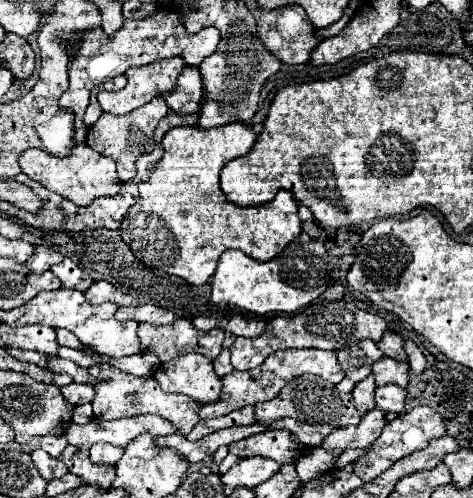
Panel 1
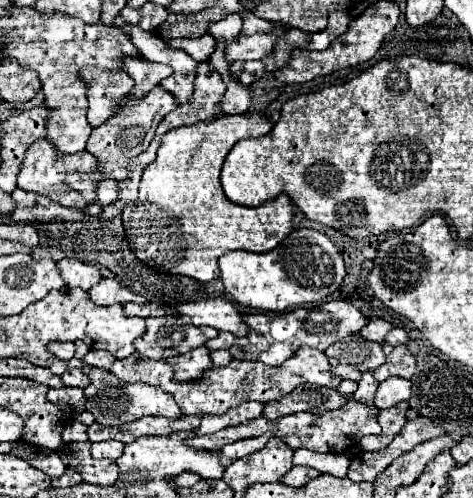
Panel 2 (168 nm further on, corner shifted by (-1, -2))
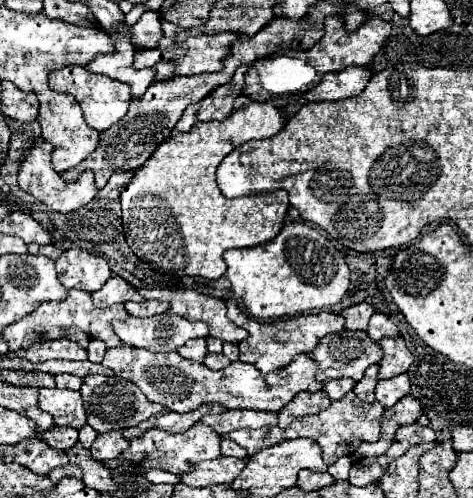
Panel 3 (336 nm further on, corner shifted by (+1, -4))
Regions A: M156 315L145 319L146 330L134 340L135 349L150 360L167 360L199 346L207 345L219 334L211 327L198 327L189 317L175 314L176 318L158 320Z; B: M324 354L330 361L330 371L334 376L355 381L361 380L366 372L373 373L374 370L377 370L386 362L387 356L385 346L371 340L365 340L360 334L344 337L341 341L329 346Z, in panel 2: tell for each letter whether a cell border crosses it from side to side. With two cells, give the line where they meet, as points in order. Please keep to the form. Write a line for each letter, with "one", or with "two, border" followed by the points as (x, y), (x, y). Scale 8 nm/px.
A: one
B: one

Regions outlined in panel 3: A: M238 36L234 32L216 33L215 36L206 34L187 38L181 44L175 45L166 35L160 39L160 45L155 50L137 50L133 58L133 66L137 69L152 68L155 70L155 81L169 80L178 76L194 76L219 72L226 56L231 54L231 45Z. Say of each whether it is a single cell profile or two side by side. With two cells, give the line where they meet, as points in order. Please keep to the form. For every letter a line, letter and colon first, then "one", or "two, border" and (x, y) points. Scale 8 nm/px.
A: two, border (152, 68), (158, 62), (170, 61), (173, 64), (173, 76)

